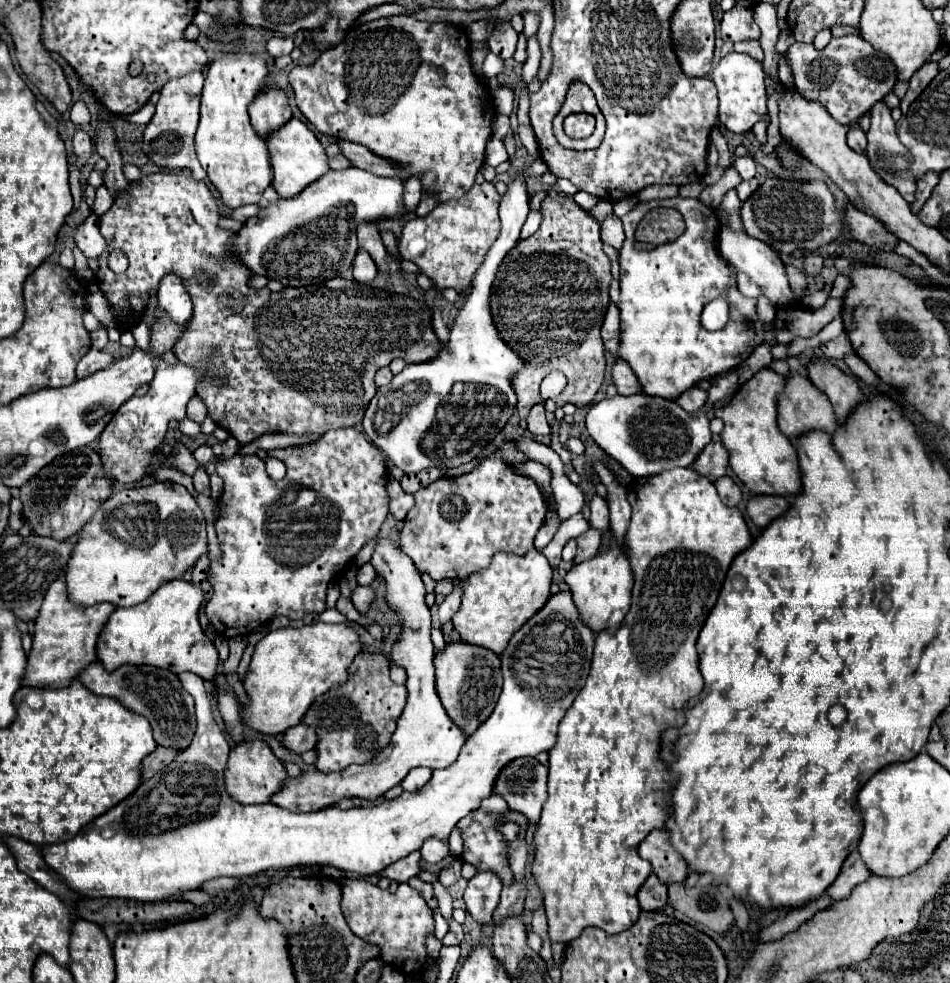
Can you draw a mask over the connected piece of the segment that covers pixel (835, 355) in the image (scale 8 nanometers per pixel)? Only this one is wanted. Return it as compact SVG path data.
M841 334L829 342L823 342L819 348L825 354L825 358L841 360L845 356L845 350L851 350L851 342L847 340L847 334Z

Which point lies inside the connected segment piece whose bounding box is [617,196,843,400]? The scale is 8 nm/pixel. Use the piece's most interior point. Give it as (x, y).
(663, 291)

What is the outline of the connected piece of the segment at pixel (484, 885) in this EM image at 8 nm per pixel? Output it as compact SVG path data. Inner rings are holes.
M477 872L469 880L469 886L463 894L463 902L473 920L481 926L489 926L493 922L491 916L499 904L501 886L501 880L493 872Z

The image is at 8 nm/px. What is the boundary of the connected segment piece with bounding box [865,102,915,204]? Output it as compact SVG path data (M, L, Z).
M879 102L875 104L875 108L871 108L871 128L867 132L867 158L869 158L869 164L871 168L881 176L883 182L891 184L893 188L897 188L897 192L909 202L913 204L915 202L915 180L909 176L907 168L909 168L909 162L911 162L911 154L909 150L901 144L899 136L897 136L897 128L895 128L895 120L891 118L891 110Z

